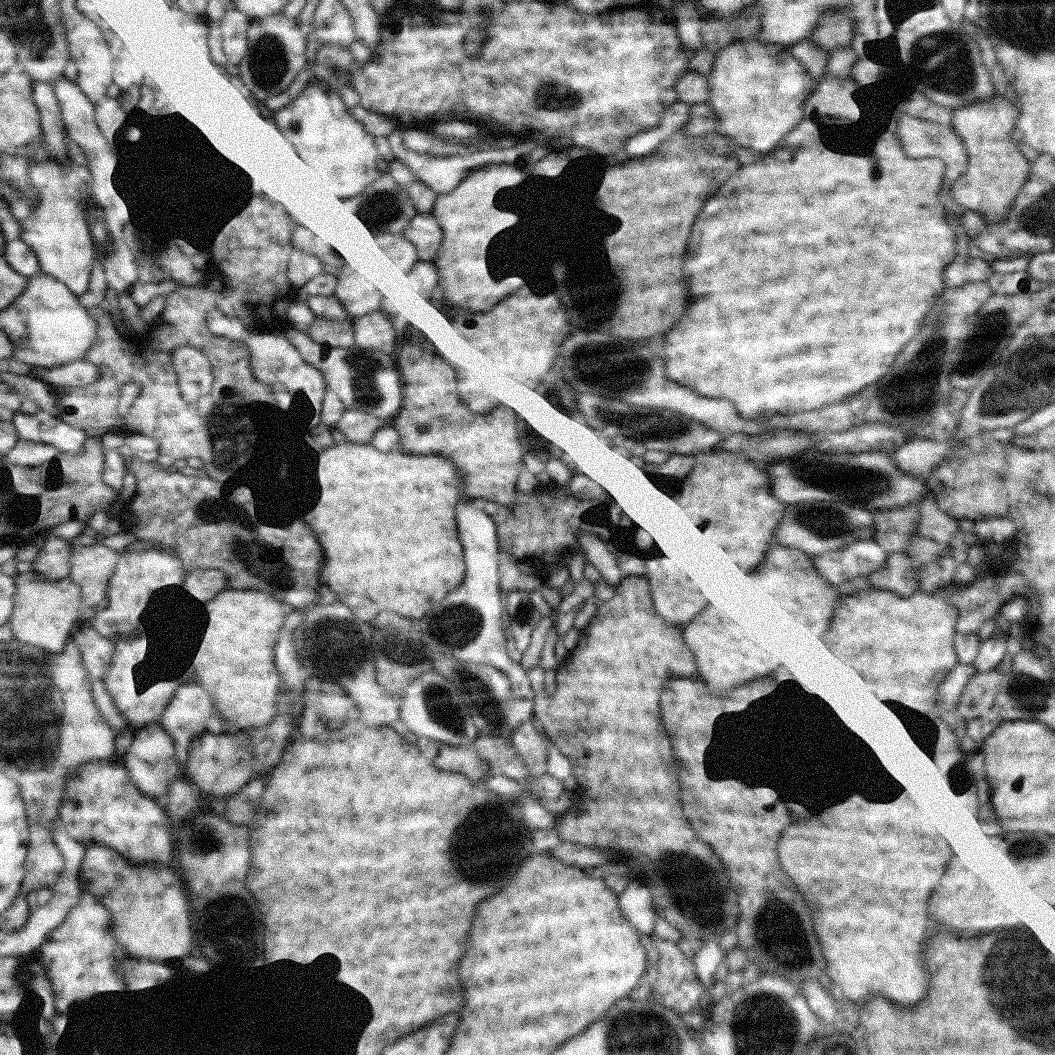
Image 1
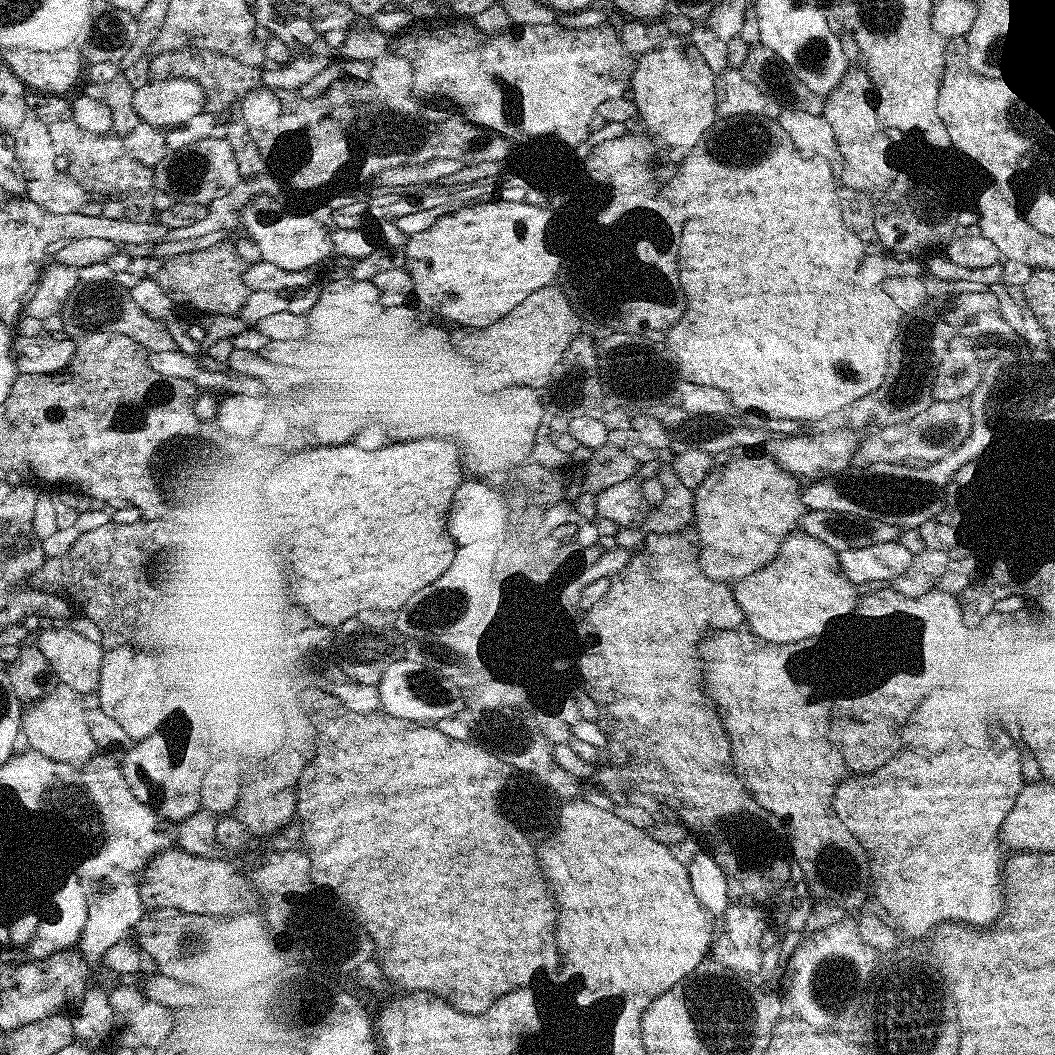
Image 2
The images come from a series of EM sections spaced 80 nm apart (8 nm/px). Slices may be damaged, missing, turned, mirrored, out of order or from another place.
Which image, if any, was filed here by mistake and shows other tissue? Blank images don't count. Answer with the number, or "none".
none

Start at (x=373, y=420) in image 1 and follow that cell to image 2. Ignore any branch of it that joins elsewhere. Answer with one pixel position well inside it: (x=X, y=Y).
(x=335, y=429)

